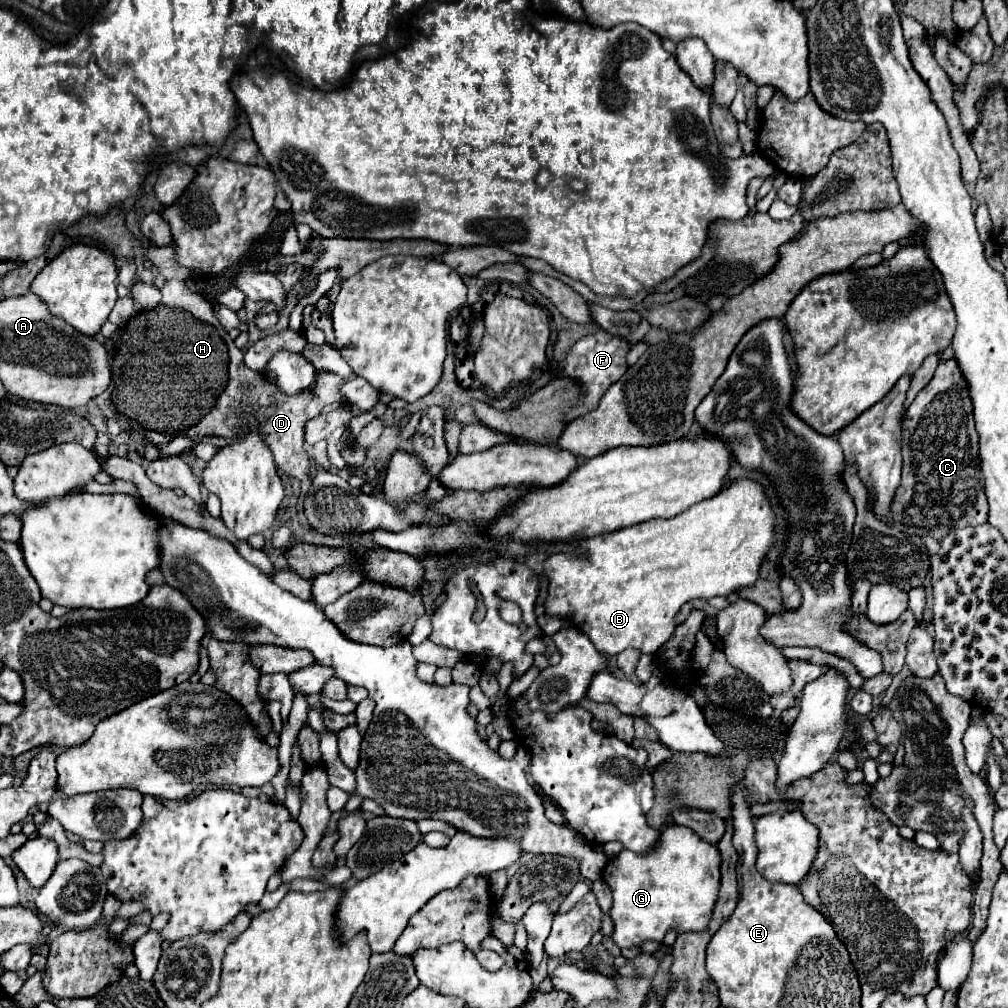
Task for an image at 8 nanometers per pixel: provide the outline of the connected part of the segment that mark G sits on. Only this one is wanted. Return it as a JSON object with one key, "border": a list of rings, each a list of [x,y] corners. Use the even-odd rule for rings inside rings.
{"border":[[[667,826],[661,832],[661,846],[649,854],[623,850],[603,870],[603,880],[613,894],[611,938],[619,948],[641,946],[645,940],[661,942],[669,930],[701,932],[711,922],[719,894],[719,850],[703,842],[685,826]]]}

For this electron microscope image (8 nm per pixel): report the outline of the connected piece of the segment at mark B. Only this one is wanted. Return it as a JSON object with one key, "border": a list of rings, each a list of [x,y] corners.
{"border":[[[737,478],[729,488],[721,488],[715,496],[697,502],[695,506],[691,506],[689,510],[681,512],[675,518],[669,520],[649,520],[645,524],[637,524],[631,528],[621,528],[615,530],[611,534],[605,534],[603,538],[587,538],[583,540],[583,546],[579,546],[581,550],[587,550],[583,556],[581,554],[565,554],[565,552],[557,552],[551,554],[545,562],[543,562],[543,576],[549,580],[549,588],[547,588],[547,598],[545,598],[545,614],[549,616],[561,616],[567,618],[571,624],[575,624],[583,634],[587,634],[591,638],[591,642],[595,644],[599,654],[607,654],[607,656],[617,656],[619,652],[627,650],[627,648],[635,648],[641,654],[655,654],[671,636],[675,630],[675,616],[679,612],[679,608],[685,602],[691,600],[709,600],[715,596],[731,596],[737,594],[741,588],[753,586],[753,582],[757,582],[759,572],[761,572],[761,562],[769,556],[771,548],[775,544],[775,512],[771,508],[771,504],[767,502],[767,494],[763,490],[763,486],[755,480],[749,478]]]}

